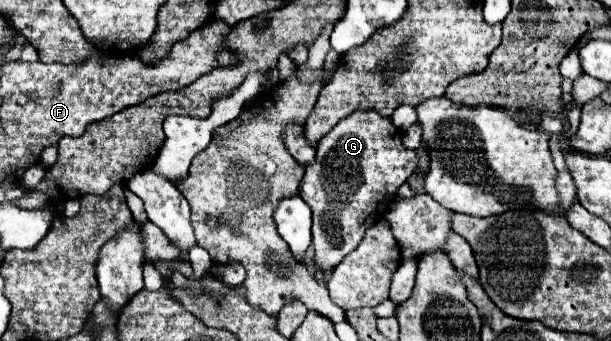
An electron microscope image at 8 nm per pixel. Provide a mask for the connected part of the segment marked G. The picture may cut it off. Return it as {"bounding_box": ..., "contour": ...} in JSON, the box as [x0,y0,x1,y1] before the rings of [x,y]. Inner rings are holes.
{"bounding_box":[300,110,418,272],"contour":[[[366,110],[354,112],[346,116],[340,124],[336,124],[318,144],[316,144],[316,160],[306,166],[306,174],[302,178],[300,196],[312,210],[312,236],[314,236],[314,266],[320,272],[332,270],[340,264],[340,260],[352,252],[360,240],[364,238],[366,226],[370,228],[384,216],[384,208],[396,198],[398,188],[408,180],[408,176],[418,166],[418,156],[414,150],[408,150],[402,144],[402,130],[392,124],[390,118]]]}

